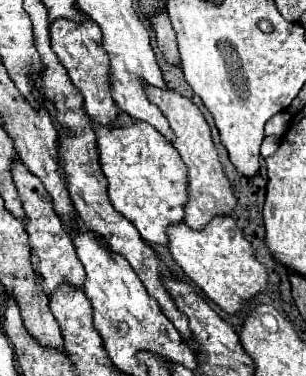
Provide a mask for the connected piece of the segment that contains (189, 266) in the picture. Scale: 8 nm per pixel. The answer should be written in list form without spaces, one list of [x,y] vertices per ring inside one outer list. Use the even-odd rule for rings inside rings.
[[[216,215],[202,229],[192,229],[184,221],[166,231],[168,249],[184,273],[226,313],[238,313],[248,299],[266,287],[266,269],[254,257],[250,243],[228,215]]]

